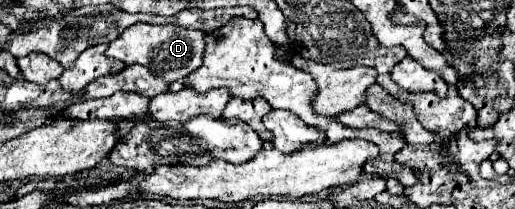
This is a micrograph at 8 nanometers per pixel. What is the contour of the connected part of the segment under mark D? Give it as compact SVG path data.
M134 24L126 28L106 50L108 58L120 60L124 64L140 64L148 66L152 74L160 76L166 82L184 80L188 74L192 74L196 68L202 66L204 58L204 32L182 28L182 26L150 26L150 24Z

